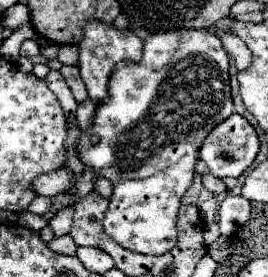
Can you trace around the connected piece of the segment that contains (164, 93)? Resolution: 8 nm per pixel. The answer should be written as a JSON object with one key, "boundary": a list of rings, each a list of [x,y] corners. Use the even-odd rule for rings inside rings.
{"boundary":[[[178,29],[144,41],[140,63],[120,63],[110,77],[110,97],[96,107],[94,143],[80,137],[80,159],[114,185],[106,233],[122,247],[162,255],[176,245],[180,199],[192,183],[194,163],[208,131],[234,113],[228,53],[210,31]]]}

